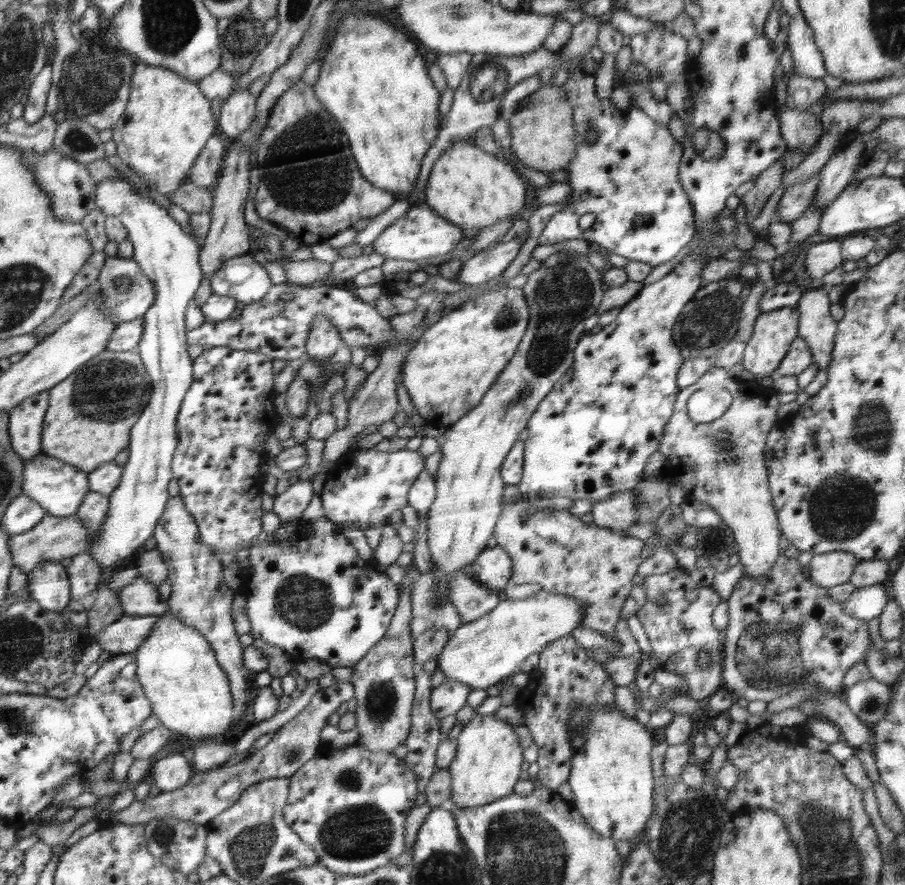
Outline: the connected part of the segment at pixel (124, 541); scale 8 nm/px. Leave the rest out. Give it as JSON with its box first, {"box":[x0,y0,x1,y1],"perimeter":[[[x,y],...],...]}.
{"box":[87,176,203,580],"perimeter":[[[122,176],[108,178],[102,180],[98,184],[97,189],[97,205],[104,214],[116,216],[122,221],[122,224],[127,228],[128,236],[127,239],[130,240],[133,244],[133,260],[138,264],[139,269],[152,281],[155,290],[155,297],[153,303],[148,307],[148,310],[141,316],[144,319],[144,330],[142,336],[140,337],[140,342],[138,342],[135,350],[140,354],[141,360],[144,362],[146,372],[148,376],[151,378],[152,383],[152,396],[150,402],[146,405],[146,408],[141,412],[140,418],[137,420],[136,424],[132,428],[132,436],[129,439],[129,459],[126,461],[126,464],[123,466],[124,468],[124,476],[121,480],[120,486],[116,488],[112,495],[109,496],[109,509],[102,526],[99,528],[99,533],[93,538],[93,541],[89,543],[87,547],[87,551],[92,555],[92,558],[99,564],[101,568],[101,574],[103,580],[112,576],[116,573],[116,566],[124,560],[124,558],[128,558],[130,556],[130,552],[134,554],[150,536],[152,536],[152,532],[154,532],[157,528],[157,524],[160,522],[161,516],[165,512],[165,508],[168,506],[169,502],[169,495],[168,495],[168,482],[173,478],[173,471],[172,471],[172,462],[173,456],[177,452],[177,443],[180,442],[180,437],[177,432],[177,425],[176,422],[178,420],[178,414],[181,410],[181,404],[185,400],[185,396],[189,392],[189,388],[193,384],[193,361],[190,359],[190,355],[188,355],[186,349],[188,347],[188,332],[185,327],[185,312],[187,306],[190,304],[190,301],[193,300],[193,297],[196,294],[196,290],[198,290],[198,286],[200,286],[200,282],[202,282],[203,271],[200,264],[200,251],[199,246],[196,241],[187,233],[184,233],[184,230],[180,227],[180,224],[177,220],[174,220],[168,213],[167,209],[155,203],[151,198],[148,196],[139,196],[134,184],[130,183],[129,180],[123,178]]]}

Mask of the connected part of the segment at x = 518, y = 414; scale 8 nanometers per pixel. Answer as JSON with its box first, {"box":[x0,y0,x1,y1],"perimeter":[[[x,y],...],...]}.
{"box":[426,252,606,606],"perimeter":[[[556,252],[556,254],[552,254],[552,256],[548,256],[548,258],[542,260],[542,266],[528,275],[528,279],[526,280],[522,290],[525,292],[526,304],[529,311],[529,321],[528,326],[524,331],[524,336],[522,337],[514,356],[509,360],[507,367],[500,372],[500,375],[498,375],[498,378],[494,381],[493,386],[490,386],[490,390],[486,392],[482,401],[471,411],[468,411],[464,416],[462,416],[458,422],[454,423],[450,427],[447,427],[447,431],[443,435],[445,440],[444,445],[441,447],[441,451],[443,453],[435,476],[436,497],[434,502],[431,504],[431,507],[428,509],[426,518],[427,543],[431,554],[431,563],[434,563],[437,568],[434,572],[430,572],[430,575],[433,576],[433,583],[435,584],[436,589],[436,601],[434,602],[436,602],[438,606],[444,606],[444,604],[450,600],[450,590],[447,587],[447,580],[449,579],[449,576],[454,574],[456,571],[468,572],[468,566],[470,566],[477,559],[477,556],[487,548],[486,542],[488,542],[488,539],[493,536],[493,530],[495,529],[496,523],[498,522],[499,516],[501,515],[504,507],[502,503],[502,491],[504,490],[506,484],[504,484],[504,481],[500,476],[500,467],[502,466],[506,455],[509,453],[509,450],[518,440],[518,434],[520,434],[524,428],[527,428],[529,418],[534,414],[536,407],[552,391],[556,381],[564,375],[565,372],[568,372],[570,366],[572,366],[573,352],[576,348],[577,342],[584,334],[587,333],[584,329],[584,320],[586,320],[586,318],[590,318],[592,314],[595,314],[596,308],[600,306],[606,287],[603,282],[603,272],[597,268],[593,268],[589,264],[589,260],[586,260],[586,258],[578,258],[576,254],[570,254],[570,252]]]}

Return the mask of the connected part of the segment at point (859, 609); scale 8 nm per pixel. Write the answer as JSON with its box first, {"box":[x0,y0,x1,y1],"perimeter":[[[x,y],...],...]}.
{"box":[841,584,888,622],"perimeter":[[[878,584],[856,589],[850,598],[841,605],[842,610],[846,614],[850,614],[852,618],[868,622],[882,615],[888,600],[886,589]]]}

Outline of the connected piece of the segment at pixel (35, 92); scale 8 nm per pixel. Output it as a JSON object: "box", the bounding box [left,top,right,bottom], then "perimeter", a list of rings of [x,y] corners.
{"box":[24,63,53,125],"perimeter":[[[51,63],[44,65],[40,72],[34,77],[32,84],[29,86],[28,101],[24,106],[24,121],[28,125],[38,123],[44,117],[44,106],[46,106],[46,96],[52,86],[53,68]]]}

